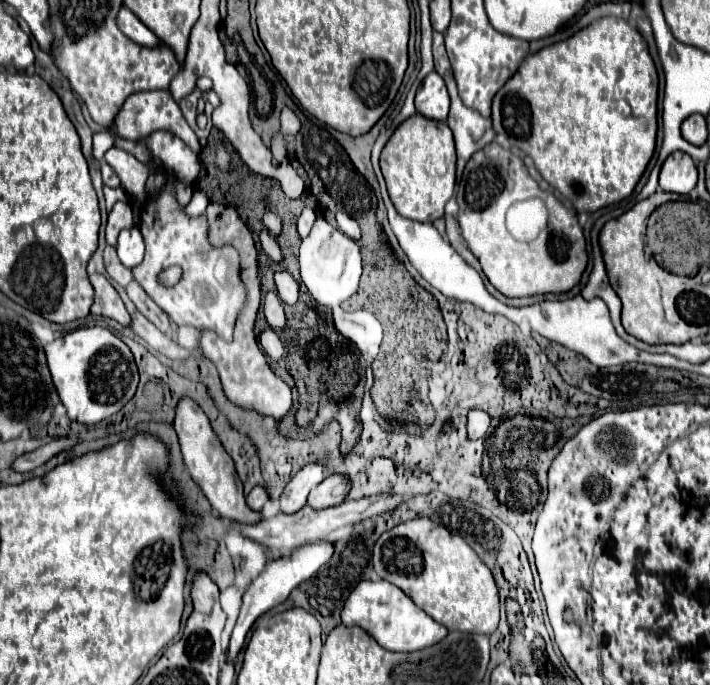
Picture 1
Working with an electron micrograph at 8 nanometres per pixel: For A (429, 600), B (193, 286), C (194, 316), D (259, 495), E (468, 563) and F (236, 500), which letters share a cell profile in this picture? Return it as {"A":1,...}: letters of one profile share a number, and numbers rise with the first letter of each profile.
{"A":1,"B":2,"C":2,"D":3,"E":1,"F":4}

